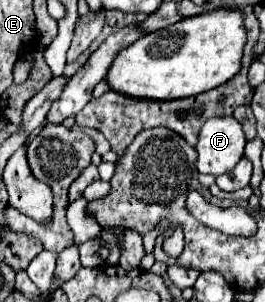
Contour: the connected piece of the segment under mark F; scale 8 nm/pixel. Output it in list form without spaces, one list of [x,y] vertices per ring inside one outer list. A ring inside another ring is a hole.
[[[211,118],[199,130],[197,150],[197,170],[201,174],[225,174],[241,158],[247,138],[241,124],[231,118]]]

